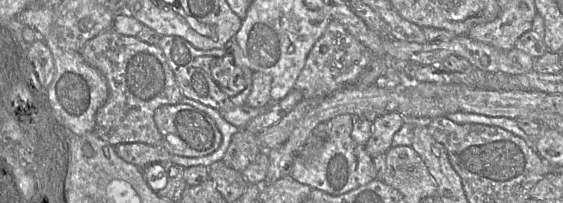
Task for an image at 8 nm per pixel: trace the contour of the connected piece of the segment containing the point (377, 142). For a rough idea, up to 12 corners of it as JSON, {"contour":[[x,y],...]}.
{"contour":[[397,111],[380,115],[365,145],[375,158],[391,148],[406,119]]}

